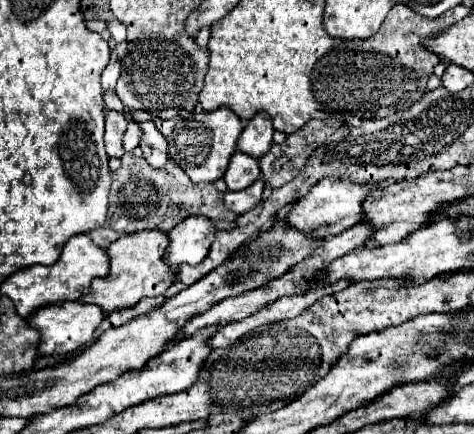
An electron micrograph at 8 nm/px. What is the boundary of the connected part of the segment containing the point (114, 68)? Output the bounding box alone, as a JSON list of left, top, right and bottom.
[101,43,127,91]

